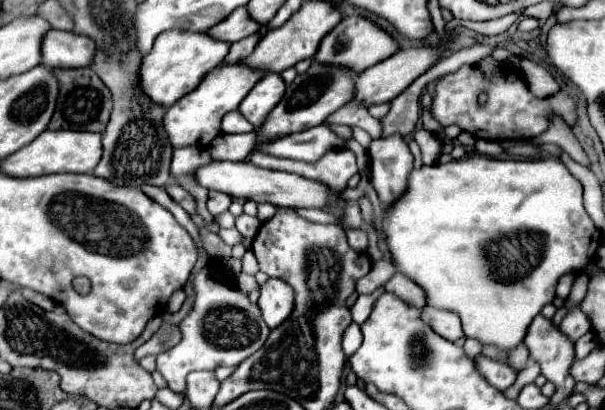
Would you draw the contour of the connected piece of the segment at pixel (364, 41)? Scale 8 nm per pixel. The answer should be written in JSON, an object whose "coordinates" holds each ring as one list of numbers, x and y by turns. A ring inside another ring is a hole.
{"coordinates":[[345,17,333,31,329,31,323,37,313,61,323,63,323,65,329,63,335,67,347,67,355,73,361,73,367,67,391,57,395,51,397,51,397,43,385,31,381,31,377,25,373,25,371,21,367,21,363,17]]}

